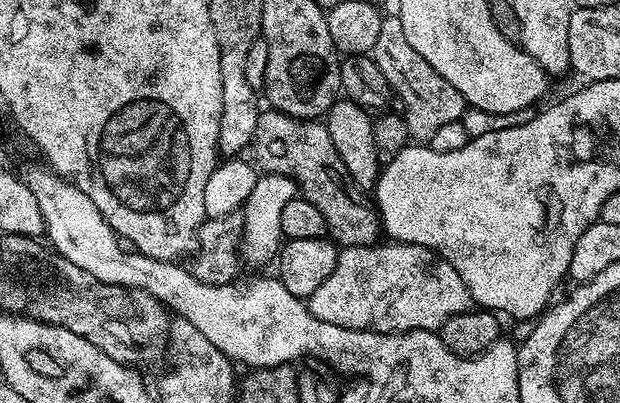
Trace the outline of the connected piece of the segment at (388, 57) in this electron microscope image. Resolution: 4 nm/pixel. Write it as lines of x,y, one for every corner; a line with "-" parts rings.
383,23
376,52
378,65
380,70
384,70
384,78
388,78
393,95
402,99
401,111
411,137
422,142
429,141
431,134
440,130
440,126
461,120
468,107
465,98
460,90
456,90
456,86
444,82
444,78
440,78
440,74
436,74
436,70
432,70
432,66
428,66
428,62
424,62
424,58
420,58
420,54
416,54
412,46
408,46
401,24

